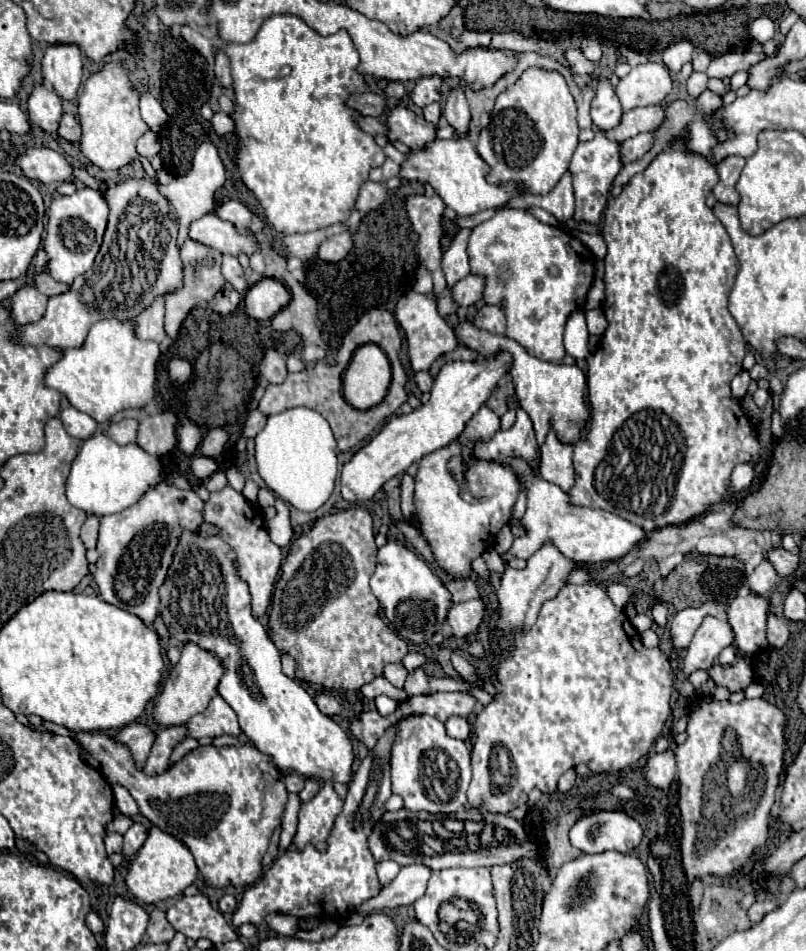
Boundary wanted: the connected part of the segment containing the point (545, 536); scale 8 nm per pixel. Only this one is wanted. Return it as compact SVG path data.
M514 458L512 468L520 480L520 484L526 488L528 504L526 504L526 514L520 520L526 534L520 538L514 538L514 544L508 550L506 560L510 560L510 558L528 560L538 548L542 548L544 544L552 544L568 560L596 564L596 562L616 560L616 558L624 556L628 550L632 550L634 544L638 544L646 536L640 526L636 526L612 512L570 504L570 498L566 492L562 492L556 484L550 484L550 482L542 480L540 476L536 476L524 460Z

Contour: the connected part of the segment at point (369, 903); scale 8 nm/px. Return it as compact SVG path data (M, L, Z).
M422 864L404 866L398 872L398 876L394 878L394 882L380 888L378 896L372 896L370 900L364 900L358 906L358 914L366 916L370 912L414 904L426 892L426 882L428 882L430 874L432 874L432 870Z

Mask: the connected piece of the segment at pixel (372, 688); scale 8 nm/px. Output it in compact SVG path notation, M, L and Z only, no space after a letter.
M380 676L380 678L374 678L372 682L368 682L368 684L364 684L360 690L364 690L362 694L364 696L380 696L380 694L386 694L386 696L390 696L390 698L396 698L398 702L404 702L404 700L408 700L408 696L404 694L404 690L398 690L398 688L394 688L384 676Z

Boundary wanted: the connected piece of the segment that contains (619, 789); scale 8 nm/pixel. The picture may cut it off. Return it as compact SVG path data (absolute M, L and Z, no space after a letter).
M616 783L612 789L612 793L621 800L636 800L634 791L624 783Z

